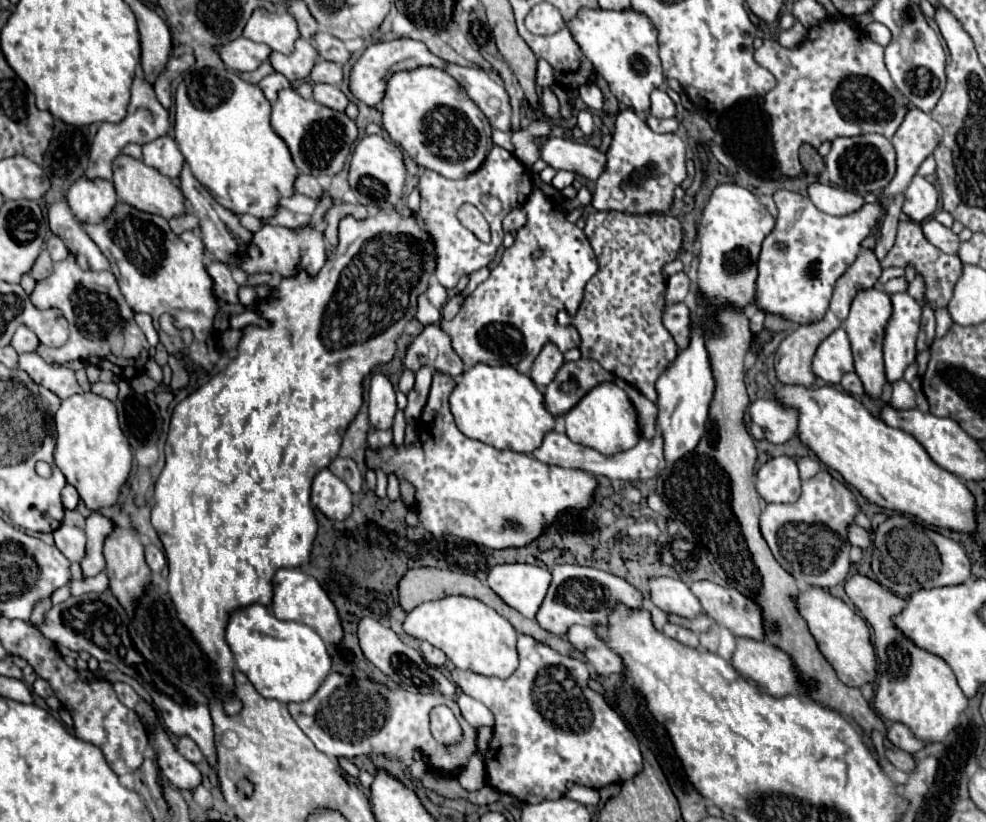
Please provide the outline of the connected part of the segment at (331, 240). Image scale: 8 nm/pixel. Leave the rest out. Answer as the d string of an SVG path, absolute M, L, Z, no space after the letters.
M338 203L332 205L326 213L324 213L324 221L326 221L326 247L334 249L334 245L338 243L338 221L346 215L354 215L358 219L366 217L366 207L364 205L352 205L352 203Z

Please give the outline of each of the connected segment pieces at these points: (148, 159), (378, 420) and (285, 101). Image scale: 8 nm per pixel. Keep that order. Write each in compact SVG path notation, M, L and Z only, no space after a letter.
M168 135L158 137L146 145L142 145L142 161L154 169L158 169L162 175L174 179L178 177L184 157L178 149L178 145L174 143L174 139L170 139Z
M374 375L370 381L370 403L368 403L368 419L372 429L390 429L396 413L396 397L392 383L384 375Z
M292 87L278 91L278 99L272 103L272 129L288 145L294 165L306 175L336 175L342 171L350 145L358 139L358 129L352 119L340 111L332 111L316 101L302 99Z

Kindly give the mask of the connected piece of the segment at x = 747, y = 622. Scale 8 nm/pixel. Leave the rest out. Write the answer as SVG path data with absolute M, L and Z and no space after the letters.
M696 581L690 591L698 597L704 613L718 625L728 627L738 637L762 639L762 613L752 599L712 581Z

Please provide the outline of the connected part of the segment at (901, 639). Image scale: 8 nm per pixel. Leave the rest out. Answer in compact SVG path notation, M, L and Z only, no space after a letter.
M856 573L846 579L844 591L874 629L874 649L878 657L874 693L876 713L892 723L904 723L914 733L914 737L924 743L942 742L950 746L955 738L953 730L960 722L960 713L968 707L968 699L958 687L952 669L946 665L946 661L924 649L918 649L898 629L894 629L890 619L894 613L902 611L904 601L890 593L890 589L878 585L874 579L862 573Z

